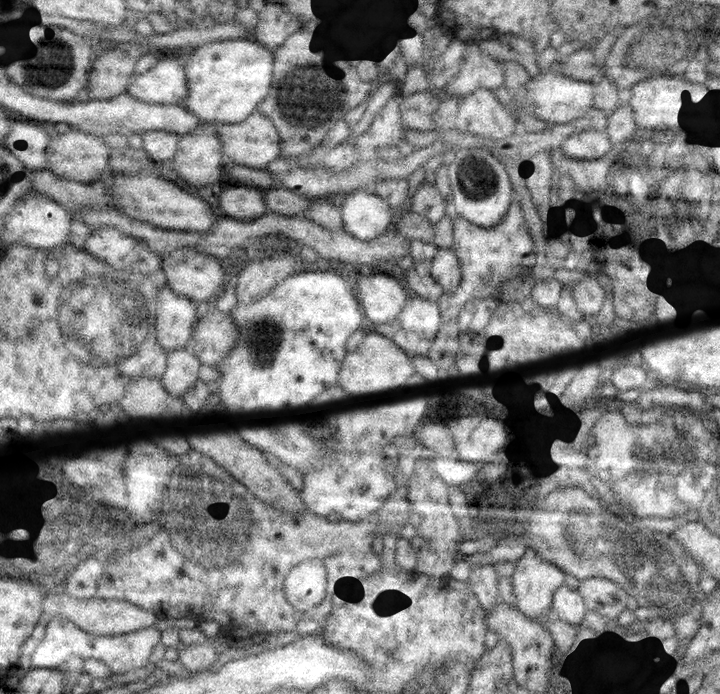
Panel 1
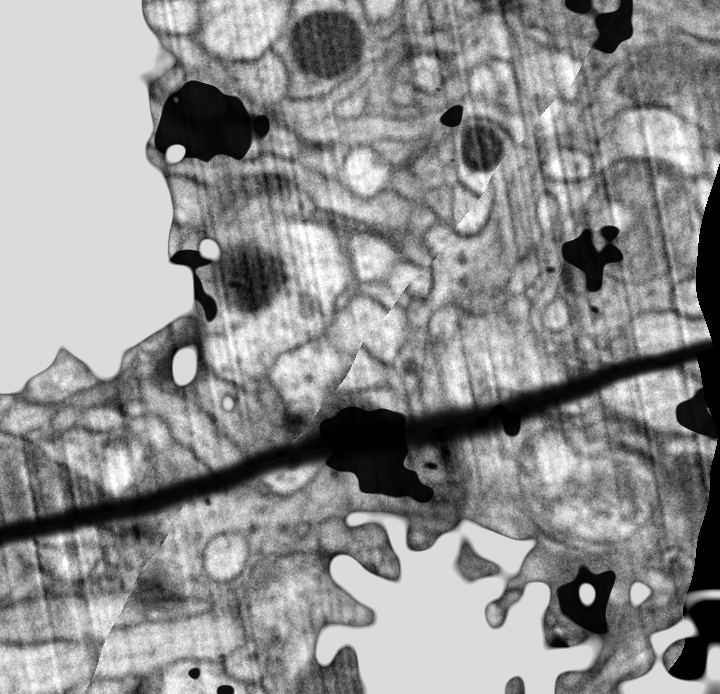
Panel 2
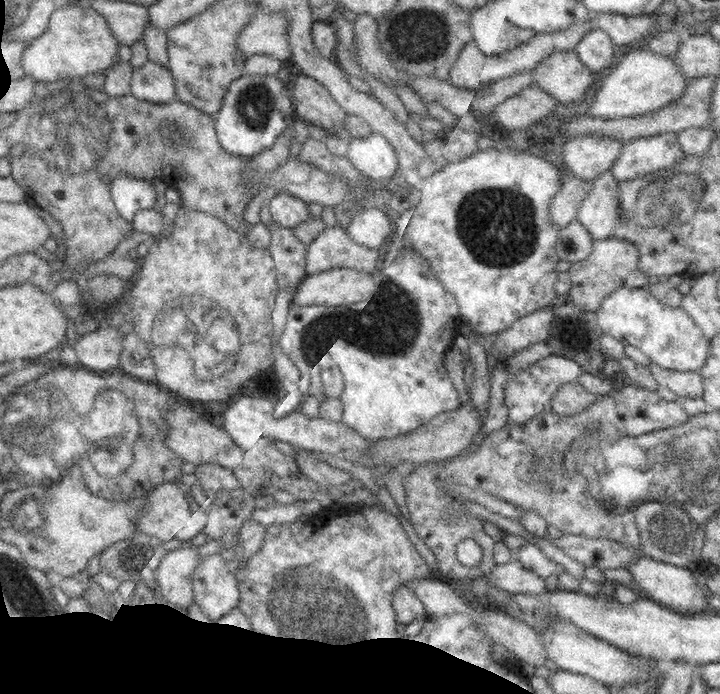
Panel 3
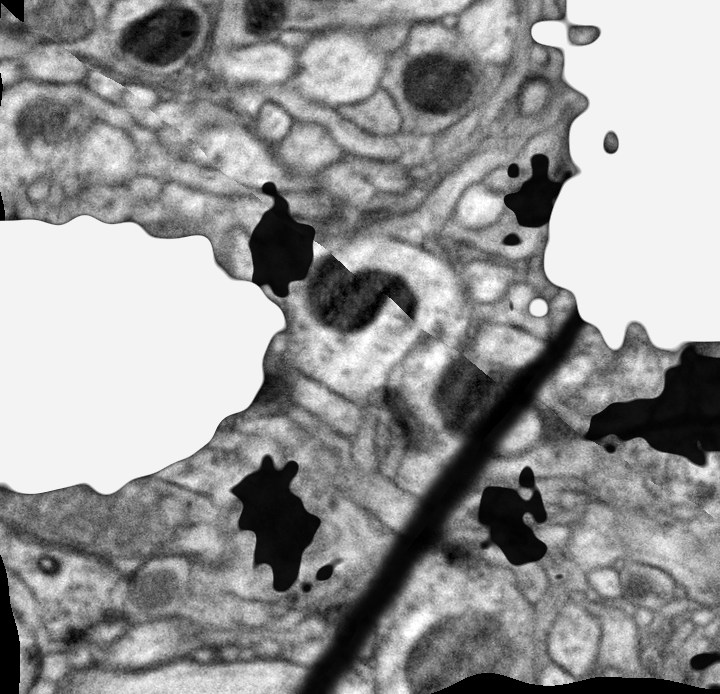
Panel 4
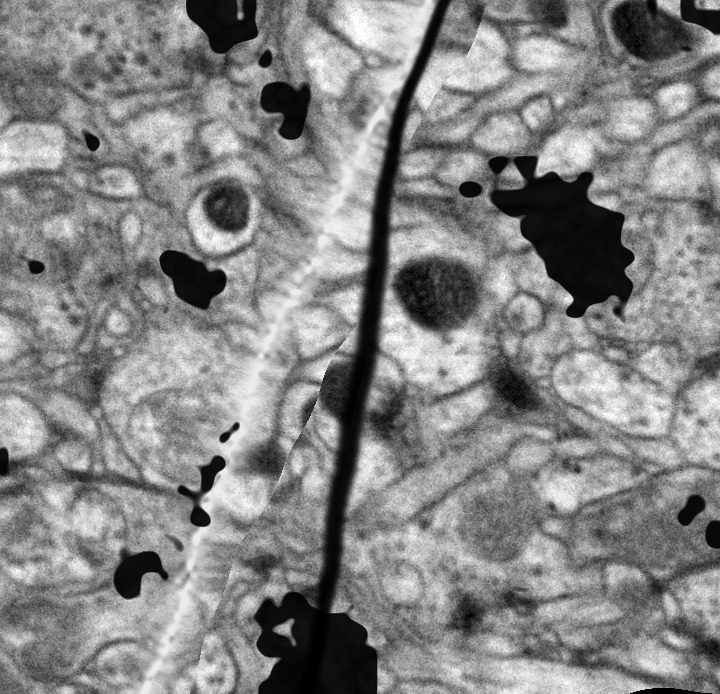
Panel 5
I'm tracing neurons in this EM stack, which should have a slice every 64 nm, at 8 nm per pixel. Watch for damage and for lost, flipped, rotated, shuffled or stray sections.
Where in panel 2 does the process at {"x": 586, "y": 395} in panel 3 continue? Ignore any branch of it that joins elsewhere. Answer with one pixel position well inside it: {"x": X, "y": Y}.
{"x": 153, "y": 433}

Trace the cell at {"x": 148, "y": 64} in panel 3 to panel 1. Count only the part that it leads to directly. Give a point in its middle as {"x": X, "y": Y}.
{"x": 591, "y": 145}

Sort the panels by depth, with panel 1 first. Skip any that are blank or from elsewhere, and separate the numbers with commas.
1, 2, 5, 4, 3

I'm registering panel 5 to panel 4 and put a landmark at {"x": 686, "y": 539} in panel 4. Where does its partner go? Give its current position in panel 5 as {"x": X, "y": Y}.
{"x": 80, "y": 613}

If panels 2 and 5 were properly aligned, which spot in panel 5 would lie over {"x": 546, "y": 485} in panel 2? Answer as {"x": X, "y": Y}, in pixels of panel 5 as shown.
{"x": 98, "y": 542}

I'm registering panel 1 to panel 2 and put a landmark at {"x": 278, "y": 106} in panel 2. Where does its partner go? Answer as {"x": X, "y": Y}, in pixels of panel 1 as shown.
{"x": 270, "y": 165}

